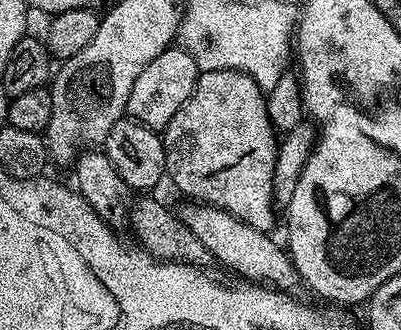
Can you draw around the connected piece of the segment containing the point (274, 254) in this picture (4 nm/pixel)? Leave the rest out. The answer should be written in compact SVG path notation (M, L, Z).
M197 201L183 202L180 218L188 229L208 249L213 253L215 260L219 264L223 263L230 271L235 271L239 280L247 281L255 285L265 285L271 289L294 293L300 287L298 270L294 267L294 262L290 260L287 248L278 247L278 243L267 232L260 229L252 229L244 221L240 221L232 213L228 213L219 207L211 207L209 203Z

